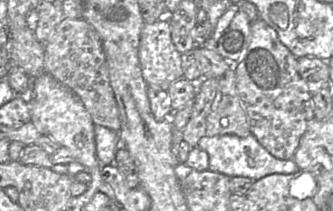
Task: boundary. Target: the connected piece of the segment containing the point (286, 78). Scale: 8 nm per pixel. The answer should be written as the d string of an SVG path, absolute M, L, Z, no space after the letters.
M260 17L250 23L250 43L242 59L232 64L237 94L246 111L250 132L274 157L289 160L314 118L312 94L298 72L297 58Z

